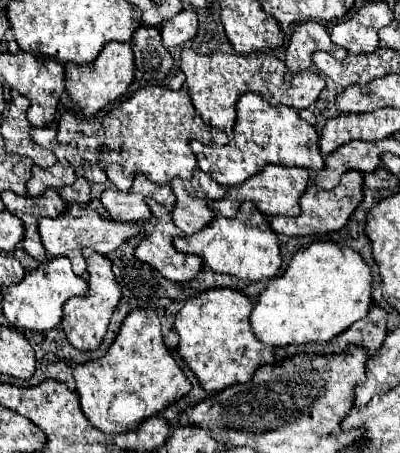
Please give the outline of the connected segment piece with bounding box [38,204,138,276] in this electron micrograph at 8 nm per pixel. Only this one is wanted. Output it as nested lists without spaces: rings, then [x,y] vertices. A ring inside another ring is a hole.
[[[70,204],[62,216],[56,218],[42,218],[38,220],[38,230],[42,236],[42,244],[48,252],[48,256],[68,256],[72,262],[72,270],[82,276],[86,272],[86,260],[82,258],[82,248],[88,246],[98,254],[110,254],[116,250],[126,238],[138,232],[138,226],[134,224],[118,224],[112,220],[102,218],[98,212],[90,210],[86,204]]]

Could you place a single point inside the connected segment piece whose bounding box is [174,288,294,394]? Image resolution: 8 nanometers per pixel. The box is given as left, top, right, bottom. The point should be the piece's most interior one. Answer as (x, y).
(208, 323)

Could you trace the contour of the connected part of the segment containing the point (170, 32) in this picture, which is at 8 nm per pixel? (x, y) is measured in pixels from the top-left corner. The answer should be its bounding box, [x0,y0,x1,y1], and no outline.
[160,8,198,48]

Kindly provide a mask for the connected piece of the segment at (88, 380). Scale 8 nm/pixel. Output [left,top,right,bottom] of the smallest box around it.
[74,310,192,434]

